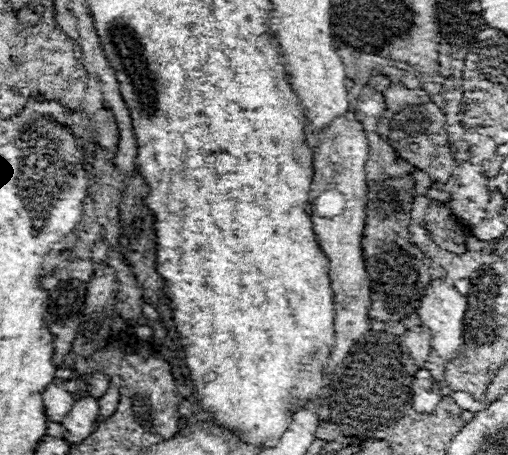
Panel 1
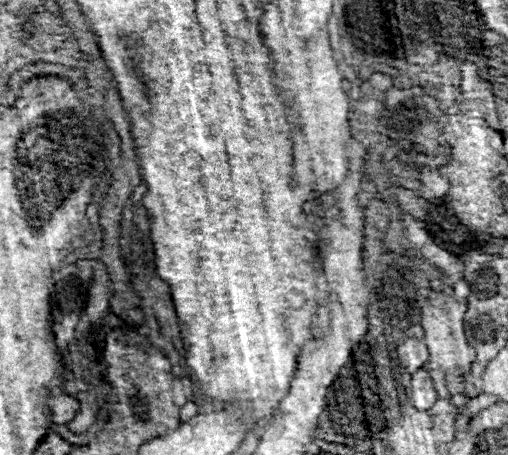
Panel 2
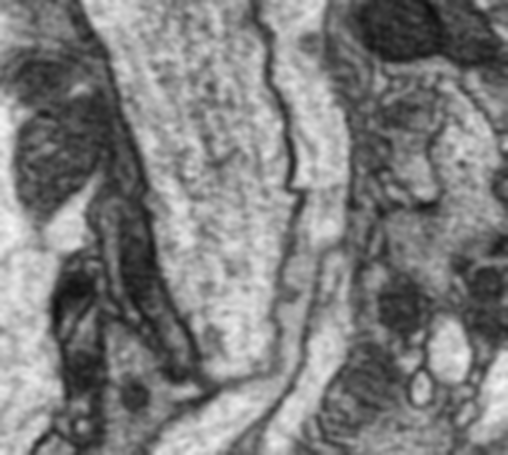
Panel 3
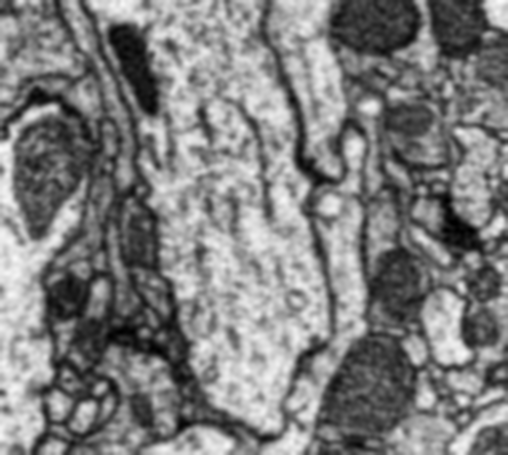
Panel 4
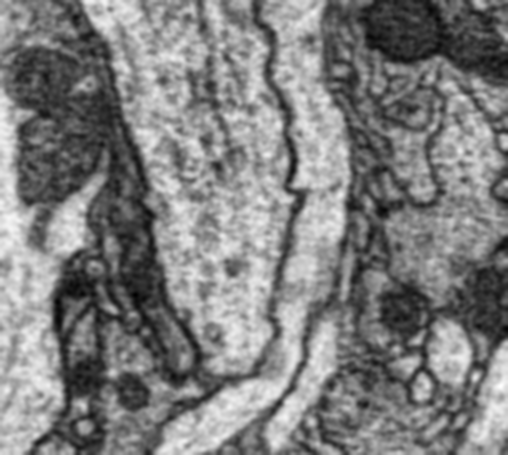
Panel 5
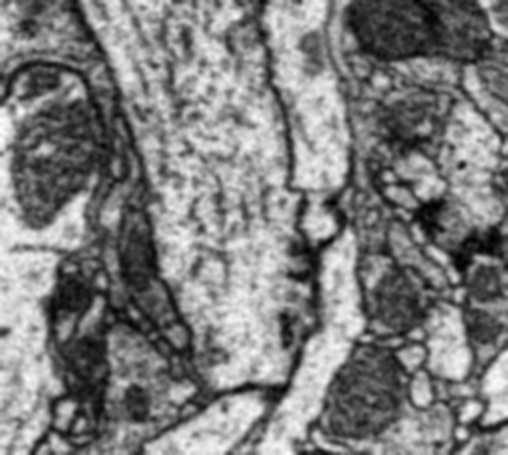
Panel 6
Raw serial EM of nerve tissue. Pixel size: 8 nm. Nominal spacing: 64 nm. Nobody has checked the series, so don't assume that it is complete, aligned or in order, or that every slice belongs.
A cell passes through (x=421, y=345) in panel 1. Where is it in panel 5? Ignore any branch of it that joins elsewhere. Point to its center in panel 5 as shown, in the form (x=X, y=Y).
(x=403, y=370)

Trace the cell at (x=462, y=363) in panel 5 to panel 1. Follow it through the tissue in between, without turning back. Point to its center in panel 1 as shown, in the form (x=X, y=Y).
(x=442, y=309)

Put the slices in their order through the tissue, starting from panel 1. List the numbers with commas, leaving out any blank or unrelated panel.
1, 4, 2, 6, 3, 5

